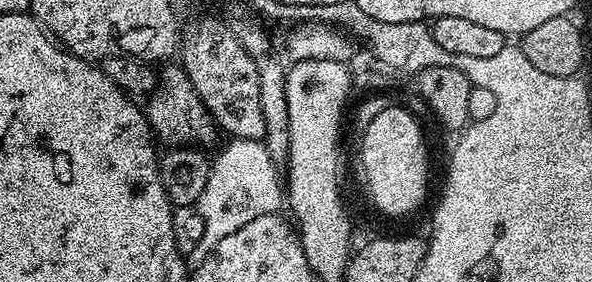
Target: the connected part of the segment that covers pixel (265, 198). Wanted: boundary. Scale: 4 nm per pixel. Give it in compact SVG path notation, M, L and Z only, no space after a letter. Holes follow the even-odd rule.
M232 138L231 144L216 157L210 160L207 169L207 180L197 200L197 213L203 218L203 235L199 238L198 250L209 253L229 233L237 233L241 225L249 225L262 215L273 215L285 203L285 187L281 182L280 168L272 165L267 154L266 142L259 141L254 146L243 139ZM255 147L260 157L255 163L252 160Z

